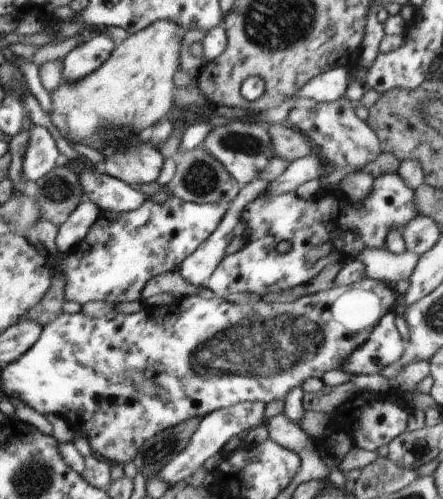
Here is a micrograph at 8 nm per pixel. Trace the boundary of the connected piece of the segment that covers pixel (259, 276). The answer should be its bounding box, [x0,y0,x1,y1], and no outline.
[204,169,420,298]

